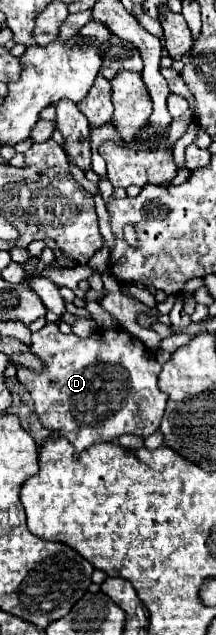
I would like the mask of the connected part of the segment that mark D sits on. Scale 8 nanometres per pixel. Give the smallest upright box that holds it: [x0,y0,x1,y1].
[16,322,168,452]

